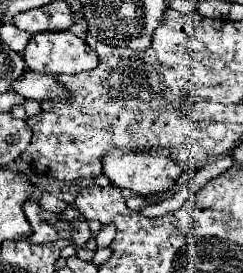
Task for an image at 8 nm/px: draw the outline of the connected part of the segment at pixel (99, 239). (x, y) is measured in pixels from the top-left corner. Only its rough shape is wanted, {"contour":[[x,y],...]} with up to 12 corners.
{"contour":[[102,226],[96,234],[96,248],[110,246],[116,228]]}

